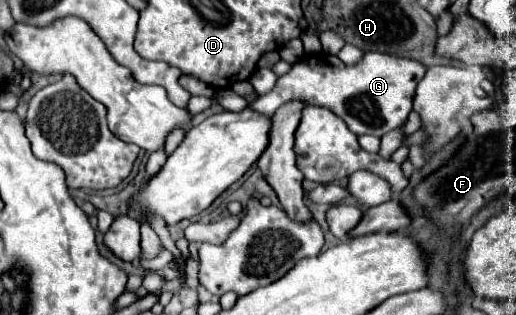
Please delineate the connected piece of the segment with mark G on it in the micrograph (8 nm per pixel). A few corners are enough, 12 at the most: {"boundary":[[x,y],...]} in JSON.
{"boundary":[[310,54],[250,108],[326,106],[358,136],[406,122],[426,68]]}

